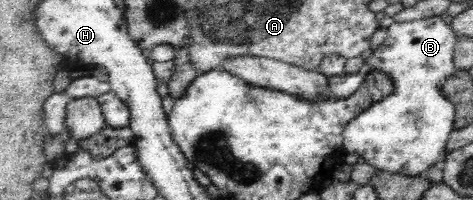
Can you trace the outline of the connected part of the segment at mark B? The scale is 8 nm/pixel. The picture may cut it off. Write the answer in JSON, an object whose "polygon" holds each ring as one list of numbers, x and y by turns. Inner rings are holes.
{"polygon":[[432,16,413,22,394,21,388,26,387,36,382,45,373,51,369,58,363,61,358,72,343,75,333,75,327,78,329,96,345,98,351,96,359,88,365,76,371,70,382,70,395,83,395,90,379,102,374,102,369,108,361,111,344,130,342,151,363,157,365,163,378,171,403,174,403,176,422,176,430,167,441,166,446,158,445,144,449,134,453,132,453,116,455,107,441,93,441,88,456,71,454,63,454,46,456,34,451,25,445,23,441,16]]}

